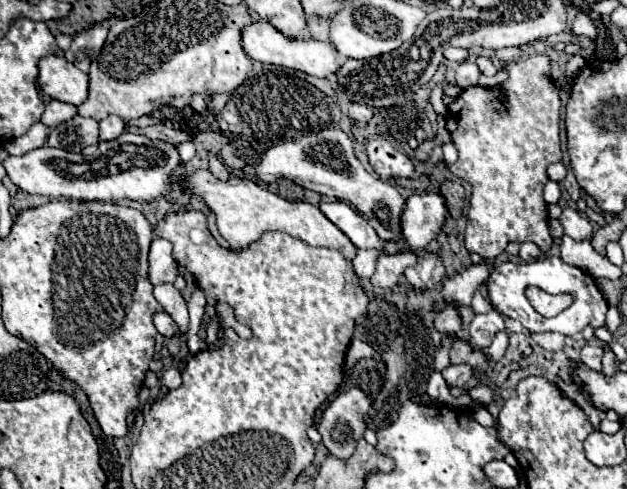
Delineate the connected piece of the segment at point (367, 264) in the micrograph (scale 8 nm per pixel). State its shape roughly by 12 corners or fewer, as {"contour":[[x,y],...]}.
{"contour":[[359,249],[353,271],[359,279],[375,273],[379,251]]}

